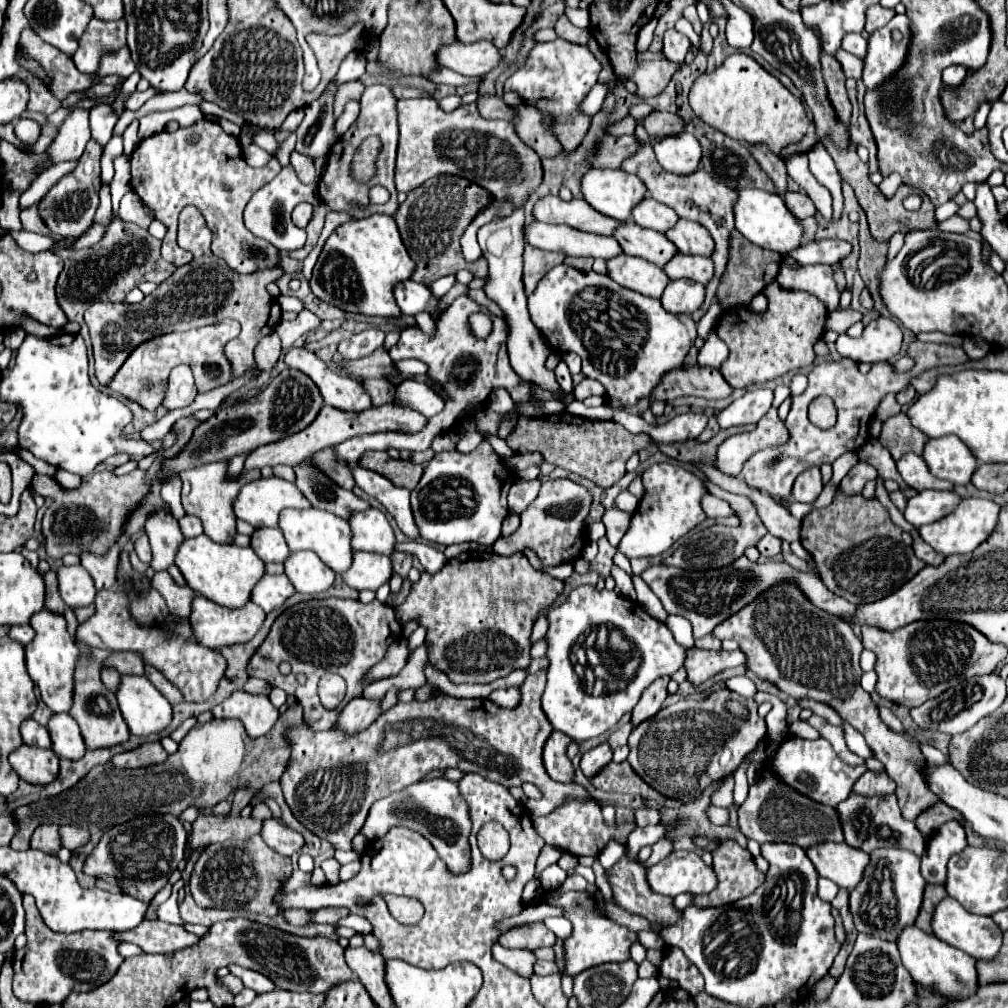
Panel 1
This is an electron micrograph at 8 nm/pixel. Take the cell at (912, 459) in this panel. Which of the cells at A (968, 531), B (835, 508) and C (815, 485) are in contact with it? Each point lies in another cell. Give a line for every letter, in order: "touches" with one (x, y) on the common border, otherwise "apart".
A: apart
B: apart
C: apart

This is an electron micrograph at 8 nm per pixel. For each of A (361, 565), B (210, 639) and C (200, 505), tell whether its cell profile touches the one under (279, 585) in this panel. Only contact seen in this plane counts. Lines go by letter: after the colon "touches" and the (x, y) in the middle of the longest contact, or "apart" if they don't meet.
A: apart
B: touches (259, 606)
C: apart

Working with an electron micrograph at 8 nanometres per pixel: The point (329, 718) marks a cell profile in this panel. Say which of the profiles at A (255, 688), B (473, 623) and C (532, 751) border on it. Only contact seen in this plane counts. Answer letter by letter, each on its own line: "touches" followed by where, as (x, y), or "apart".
A: touches (262, 679)
B: touches (395, 617)
C: touches (314, 730)

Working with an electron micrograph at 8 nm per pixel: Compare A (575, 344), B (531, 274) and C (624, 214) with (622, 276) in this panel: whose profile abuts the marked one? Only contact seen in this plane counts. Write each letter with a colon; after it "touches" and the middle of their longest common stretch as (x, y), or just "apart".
A: touches (644, 294)
B: apart
C: apart

